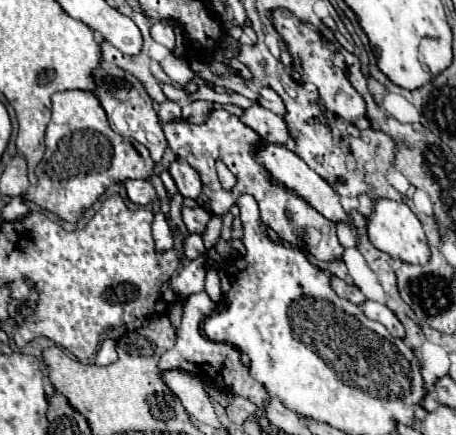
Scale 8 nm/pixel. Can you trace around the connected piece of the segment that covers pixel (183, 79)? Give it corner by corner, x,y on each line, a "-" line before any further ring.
170,55
170,57
166,57
160,65
162,65
164,73
166,73
174,83
186,85
190,79
194,79
194,73
192,73
190,67
188,67
188,57
176,59
174,55

